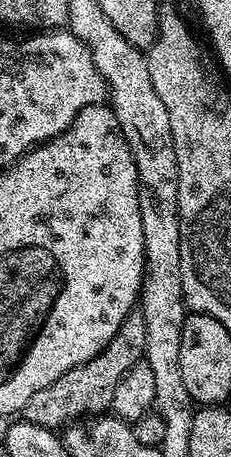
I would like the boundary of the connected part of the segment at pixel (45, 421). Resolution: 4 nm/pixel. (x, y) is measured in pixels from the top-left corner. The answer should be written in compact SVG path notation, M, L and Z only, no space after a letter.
M140 311L129 313L115 339L111 339L111 343L107 343L107 347L103 347L103 351L99 351L95 359L67 371L67 375L59 375L55 383L43 387L43 391L35 391L35 395L27 399L23 410L24 420L39 427L61 431L78 419L104 414L112 406L119 379L127 370L135 367L137 361L144 358L146 343L147 323L143 315Z

